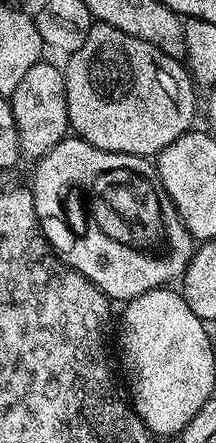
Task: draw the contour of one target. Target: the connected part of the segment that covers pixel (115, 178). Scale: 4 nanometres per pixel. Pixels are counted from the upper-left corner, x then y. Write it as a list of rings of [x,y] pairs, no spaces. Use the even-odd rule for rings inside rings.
[[[66,138],[62,142],[58,142],[58,146],[51,148],[47,154],[41,156],[35,168],[36,177],[32,180],[30,191],[34,198],[36,217],[40,219],[40,228],[44,231],[48,244],[69,268],[73,268],[75,272],[82,274],[90,282],[94,282],[94,286],[101,288],[109,301],[116,302],[116,300],[120,300],[119,302],[127,302],[133,300],[135,296],[141,296],[155,288],[175,285],[181,279],[188,268],[188,263],[191,262],[194,241],[192,235],[184,229],[184,223],[180,221],[180,215],[177,214],[172,200],[166,194],[160,176],[156,172],[155,163],[151,159],[98,150],[94,146],[90,146],[90,142],[85,140]]]

